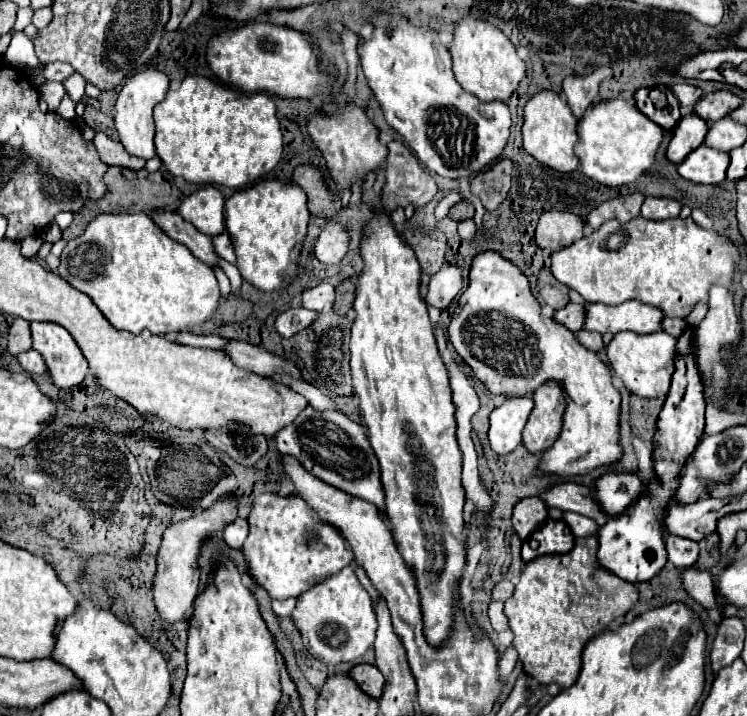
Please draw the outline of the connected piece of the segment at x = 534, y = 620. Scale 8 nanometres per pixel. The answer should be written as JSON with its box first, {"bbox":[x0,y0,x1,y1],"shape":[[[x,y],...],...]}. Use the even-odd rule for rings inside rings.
{"bbox":[504,532,638,688],"shape":[[[598,532],[586,538],[576,538],[574,548],[566,554],[544,554],[528,562],[522,570],[522,576],[516,584],[514,596],[504,604],[504,612],[510,620],[510,628],[514,632],[514,648],[524,664],[524,670],[536,678],[540,684],[560,684],[568,688],[576,682],[580,672],[580,656],[584,644],[600,634],[612,620],[624,616],[638,600],[638,588],[630,582],[624,582],[612,572],[604,572],[598,560]]]}

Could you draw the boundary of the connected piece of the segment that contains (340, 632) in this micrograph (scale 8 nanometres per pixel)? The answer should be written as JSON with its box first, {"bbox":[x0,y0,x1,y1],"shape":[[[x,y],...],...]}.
{"bbox":[292,566,378,666],"shape":[[[352,566],[344,568],[340,574],[334,574],[328,582],[320,582],[320,586],[312,586],[312,590],[300,594],[292,620],[302,632],[302,640],[310,654],[328,666],[360,658],[374,644],[378,628],[372,600],[356,578]]]}

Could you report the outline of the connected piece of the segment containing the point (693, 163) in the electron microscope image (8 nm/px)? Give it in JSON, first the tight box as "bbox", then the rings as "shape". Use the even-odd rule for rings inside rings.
{"bbox":[678,146,728,184],"shape":[[[698,146],[678,164],[678,174],[694,184],[718,184],[726,178],[728,164],[728,154],[708,146]]]}

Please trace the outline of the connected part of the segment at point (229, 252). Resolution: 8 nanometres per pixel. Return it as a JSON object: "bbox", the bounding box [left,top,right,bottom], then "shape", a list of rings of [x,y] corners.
{"bbox":[212,232,236,262],"shape":[[[222,232],[222,234],[214,236],[214,238],[212,238],[212,244],[214,244],[214,250],[216,250],[218,256],[222,256],[222,258],[228,260],[228,262],[234,262],[234,260],[236,260],[234,248],[232,248],[232,240],[230,240],[228,232]]]}

